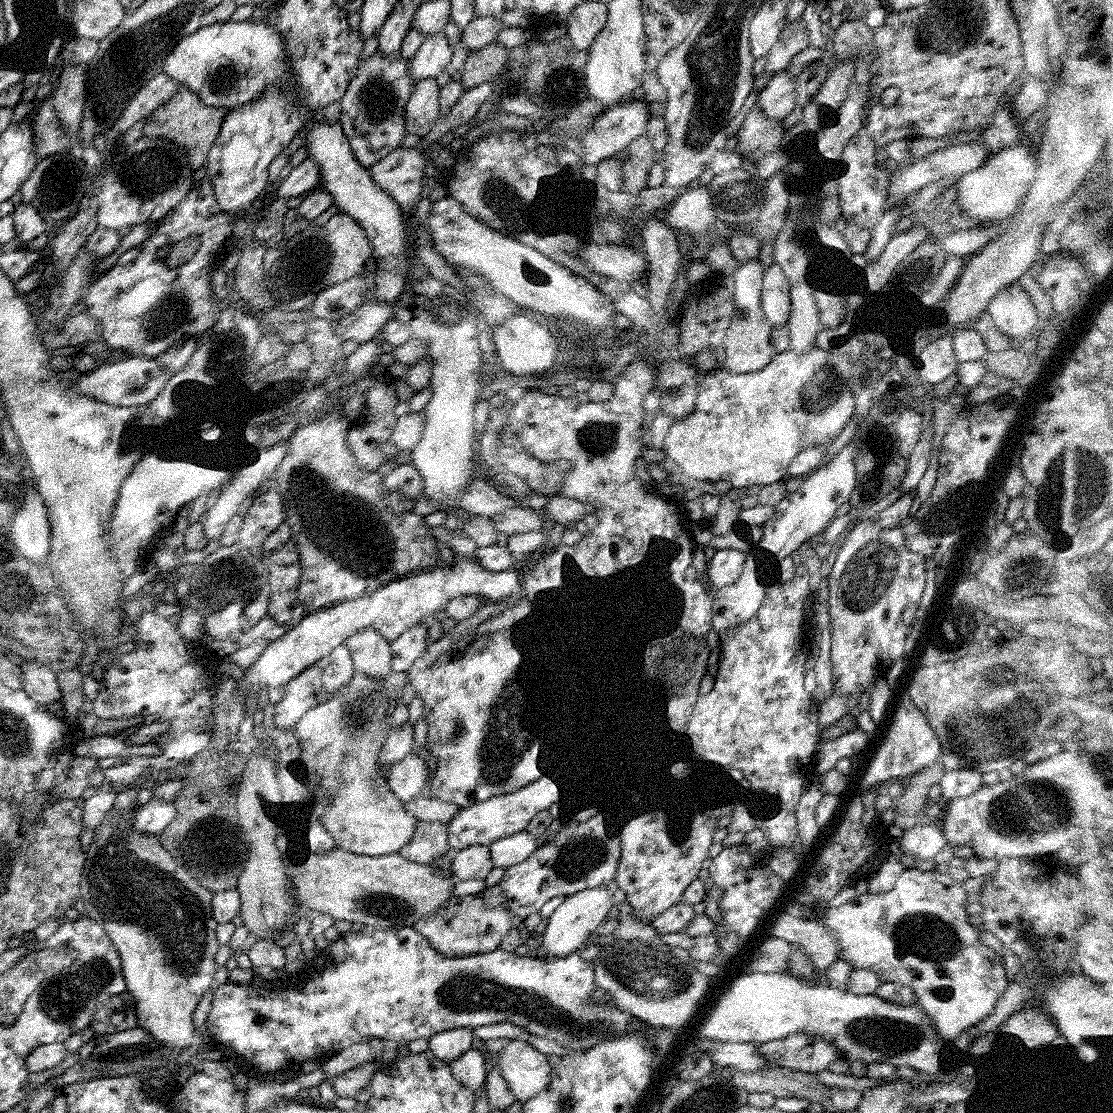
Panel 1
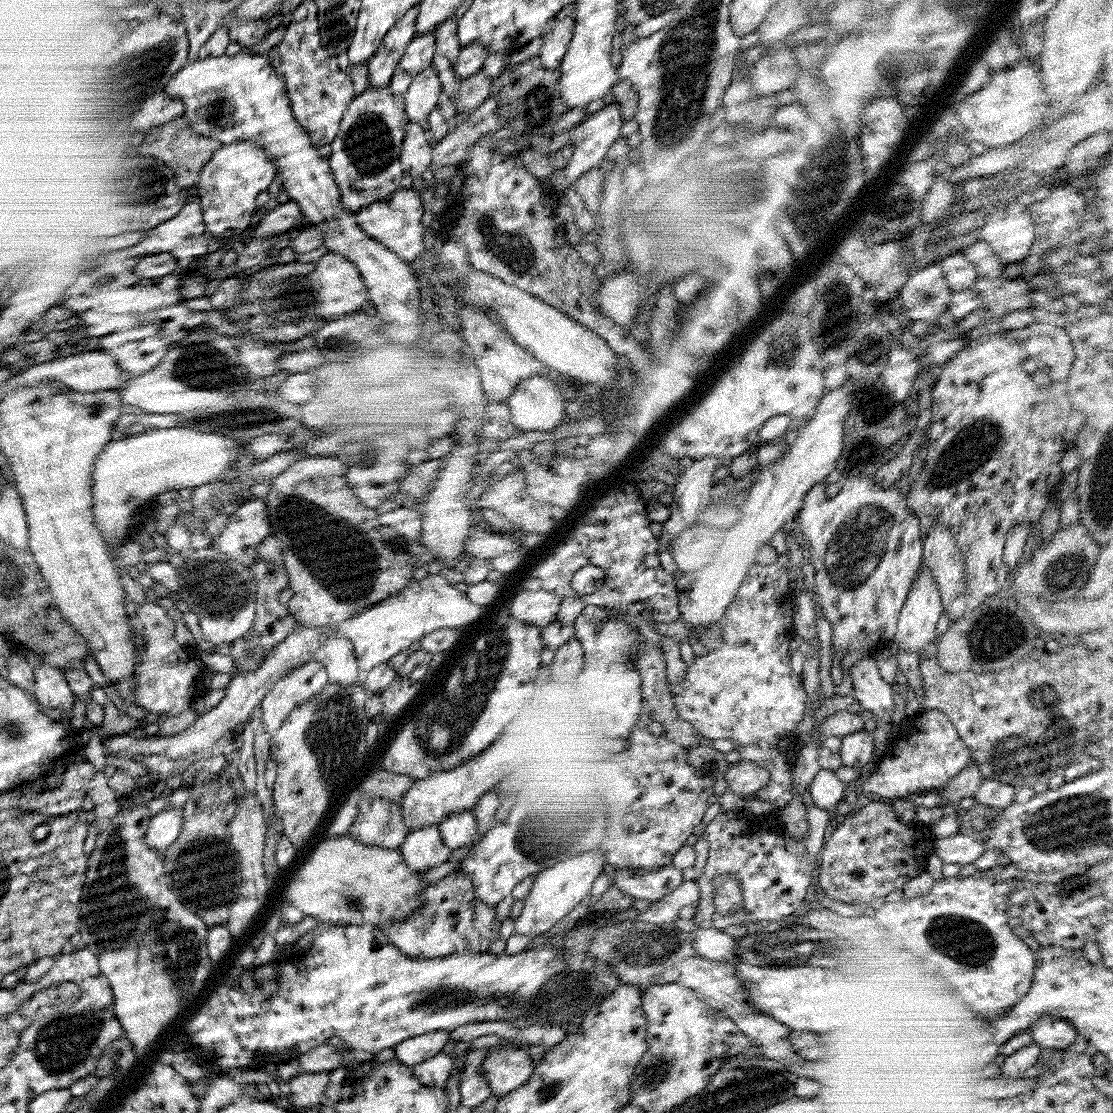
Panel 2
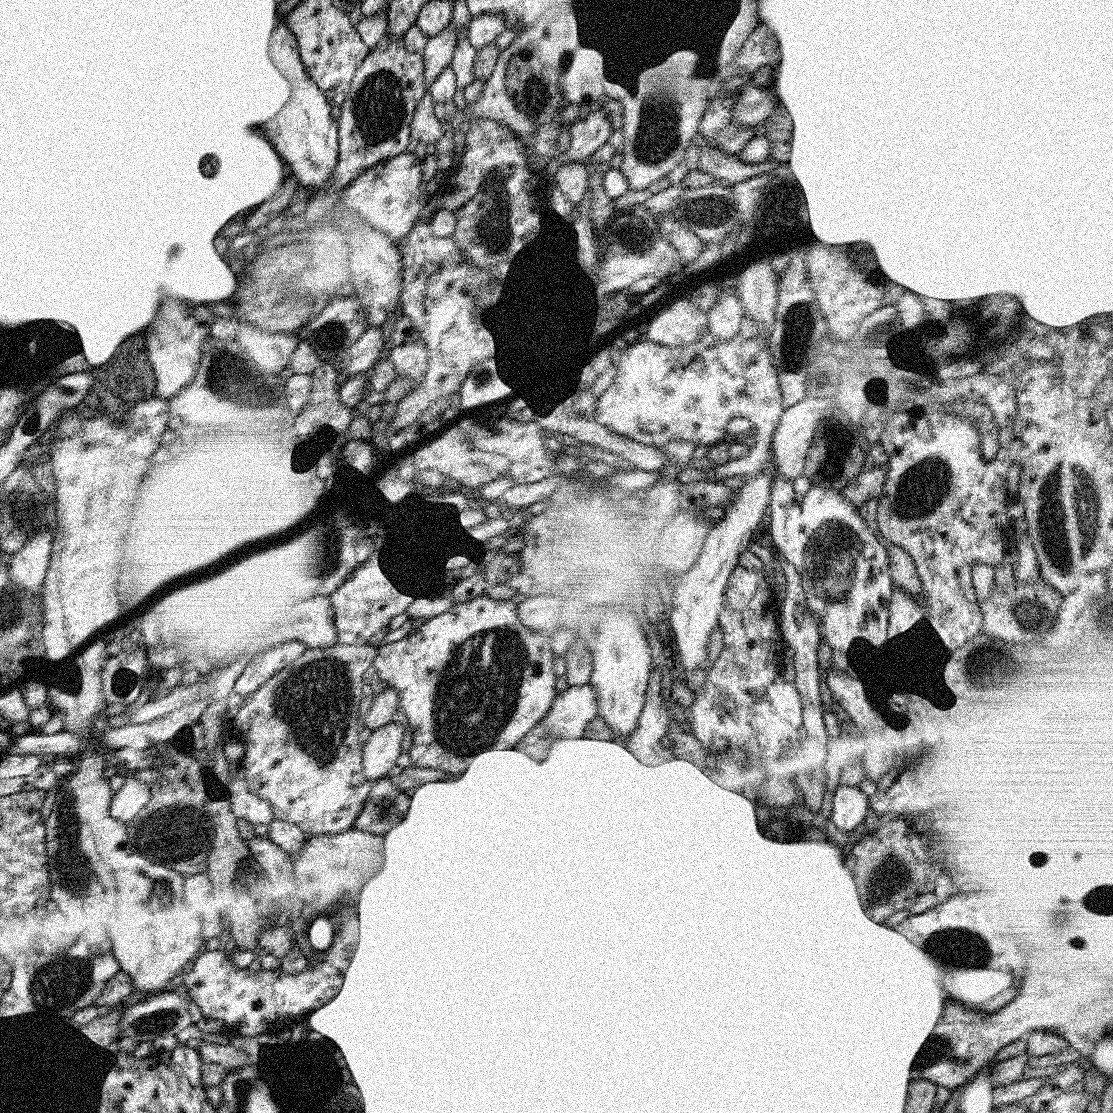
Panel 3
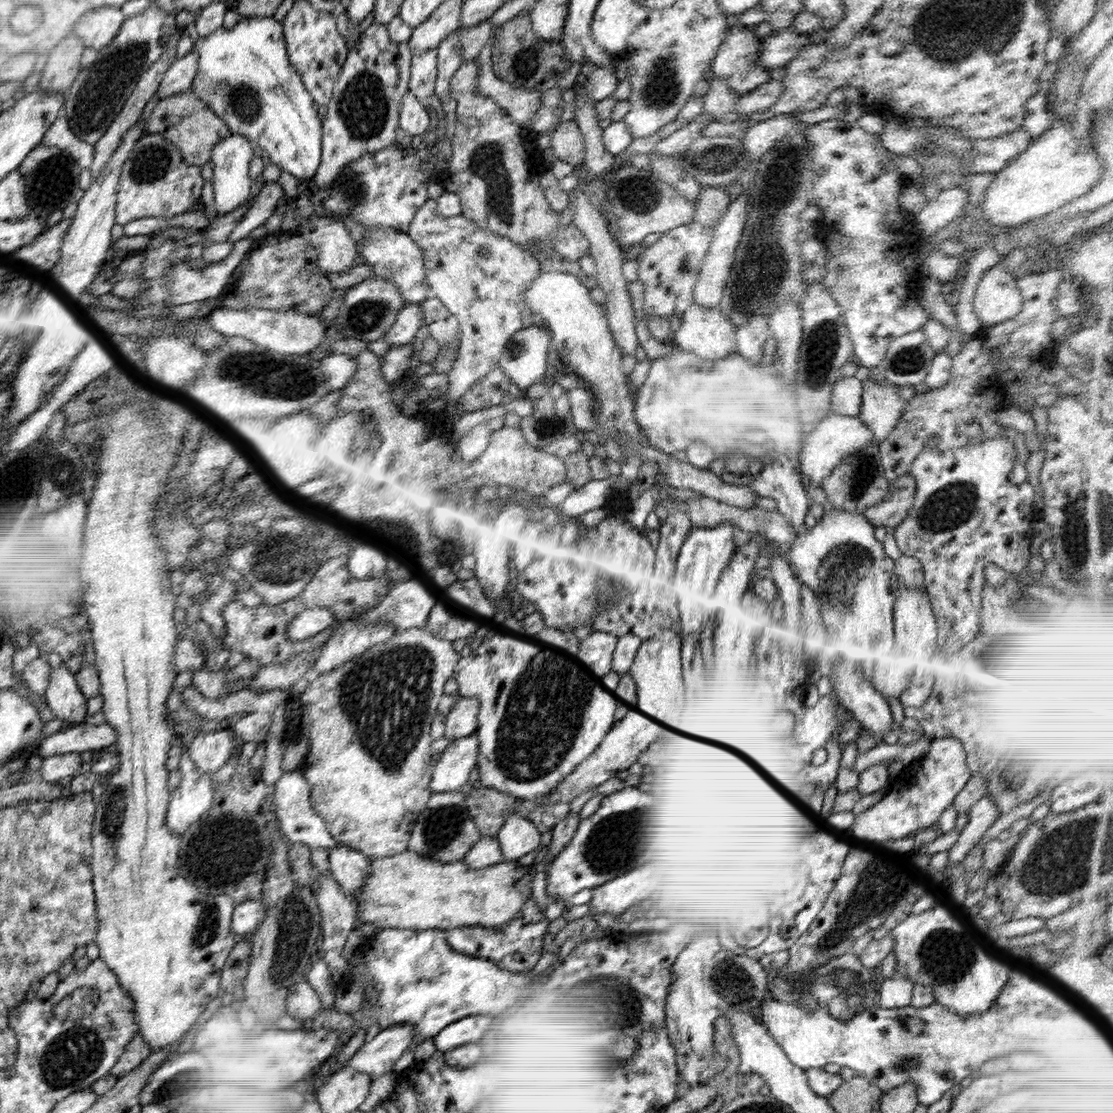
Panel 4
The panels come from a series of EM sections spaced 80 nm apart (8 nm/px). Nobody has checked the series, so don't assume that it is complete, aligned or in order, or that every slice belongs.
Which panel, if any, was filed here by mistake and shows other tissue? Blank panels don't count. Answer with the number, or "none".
none

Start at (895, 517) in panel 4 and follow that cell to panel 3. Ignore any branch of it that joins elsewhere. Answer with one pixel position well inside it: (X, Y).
(875, 468)

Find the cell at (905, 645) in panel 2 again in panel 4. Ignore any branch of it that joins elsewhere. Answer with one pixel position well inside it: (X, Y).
(915, 626)

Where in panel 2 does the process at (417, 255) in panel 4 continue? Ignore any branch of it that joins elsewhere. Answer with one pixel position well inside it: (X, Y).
(245, 99)

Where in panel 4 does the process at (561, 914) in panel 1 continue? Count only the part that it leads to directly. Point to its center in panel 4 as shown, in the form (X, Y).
(617, 895)

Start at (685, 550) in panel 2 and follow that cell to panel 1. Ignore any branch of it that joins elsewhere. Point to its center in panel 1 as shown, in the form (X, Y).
(725, 568)

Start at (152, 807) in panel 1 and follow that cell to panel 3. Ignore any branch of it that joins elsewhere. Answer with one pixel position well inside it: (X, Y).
(132, 799)

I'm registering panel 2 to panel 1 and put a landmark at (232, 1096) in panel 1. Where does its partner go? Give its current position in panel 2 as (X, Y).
(199, 1090)

